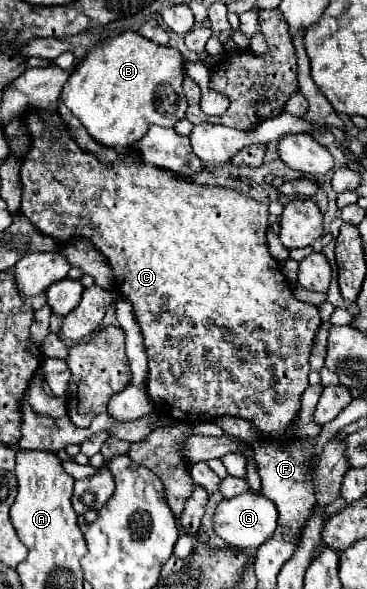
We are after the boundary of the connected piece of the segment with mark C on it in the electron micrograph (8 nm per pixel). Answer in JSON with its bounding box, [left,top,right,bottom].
[20,108,322,442]

